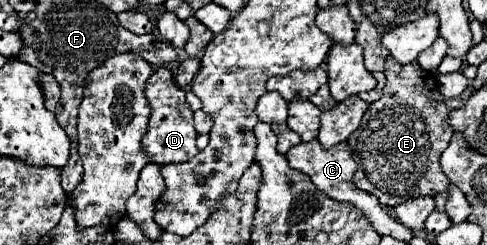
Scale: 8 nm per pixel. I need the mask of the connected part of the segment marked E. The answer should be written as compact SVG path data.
M387 57L385 61L385 77L387 83L383 87L383 95L379 101L371 103L363 115L361 125L355 129L355 133L347 139L351 147L353 161L357 163L355 171L355 185L367 193L373 193L383 207L397 207L399 203L405 203L407 199L419 197L419 195L435 195L437 193L437 181L447 179L447 175L441 169L439 157L447 149L451 141L451 127L447 125L447 115L453 109L459 109L463 101L459 97L449 99L439 93L437 77L429 71L423 71L423 67L413 61L407 65L399 65L395 59Z

